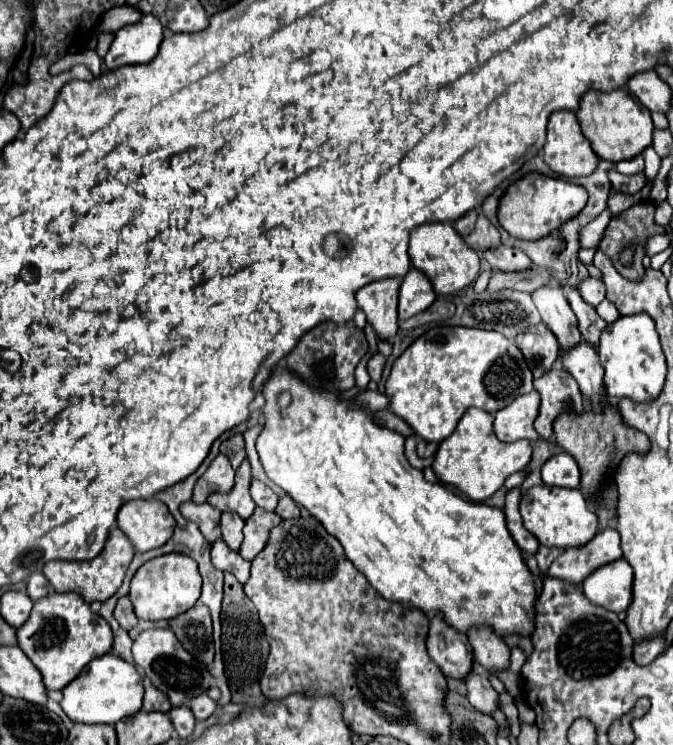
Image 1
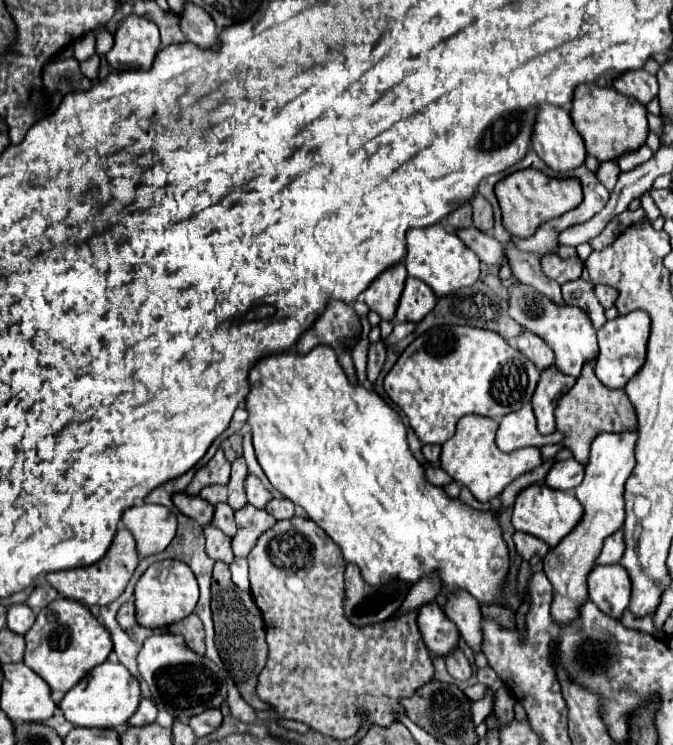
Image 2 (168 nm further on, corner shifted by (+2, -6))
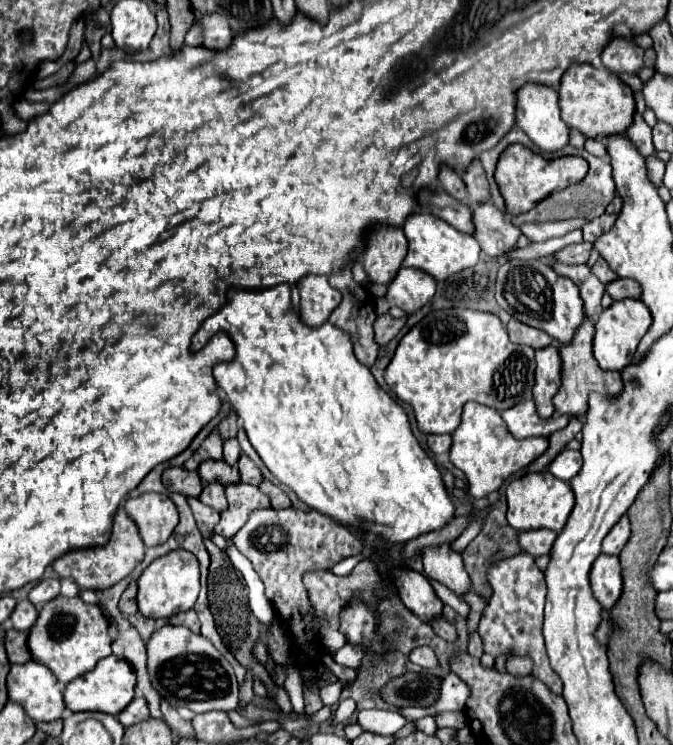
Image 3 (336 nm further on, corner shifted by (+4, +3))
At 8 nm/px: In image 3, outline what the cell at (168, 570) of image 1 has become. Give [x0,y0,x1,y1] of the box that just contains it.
[137,550,199,618]

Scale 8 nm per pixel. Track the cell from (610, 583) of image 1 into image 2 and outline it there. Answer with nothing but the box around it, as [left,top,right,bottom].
[587,565,631,619]

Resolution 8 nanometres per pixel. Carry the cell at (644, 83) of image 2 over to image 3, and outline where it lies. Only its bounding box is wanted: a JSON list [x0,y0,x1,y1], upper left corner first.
[601,40,643,76]

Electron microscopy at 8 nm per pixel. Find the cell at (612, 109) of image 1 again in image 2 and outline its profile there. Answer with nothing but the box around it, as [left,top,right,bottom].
[571,85,649,161]

